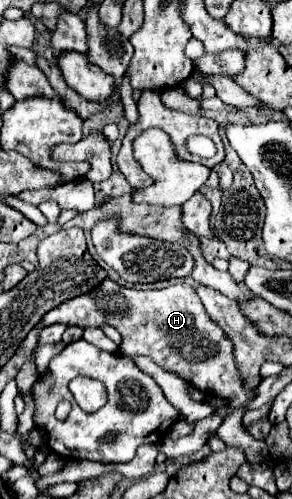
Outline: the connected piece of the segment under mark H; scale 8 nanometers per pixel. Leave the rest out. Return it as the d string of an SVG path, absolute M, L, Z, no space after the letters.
M107 278L99 288L91 290L89 294L67 300L59 308L47 312L37 326L45 328L51 324L65 324L79 328L109 324L121 334L123 354L147 356L163 370L177 374L179 378L189 382L193 388L199 388L201 392L233 394L227 406L229 414L223 418L221 426L217 428L219 438L223 438L225 444L239 444L239 448L245 450L245 456L251 464L257 464L269 456L267 444L247 434L241 424L241 418L247 412L247 404L255 398L257 392L245 388L239 370L235 366L233 342L207 316L193 286L175 284L161 290L131 290Z

